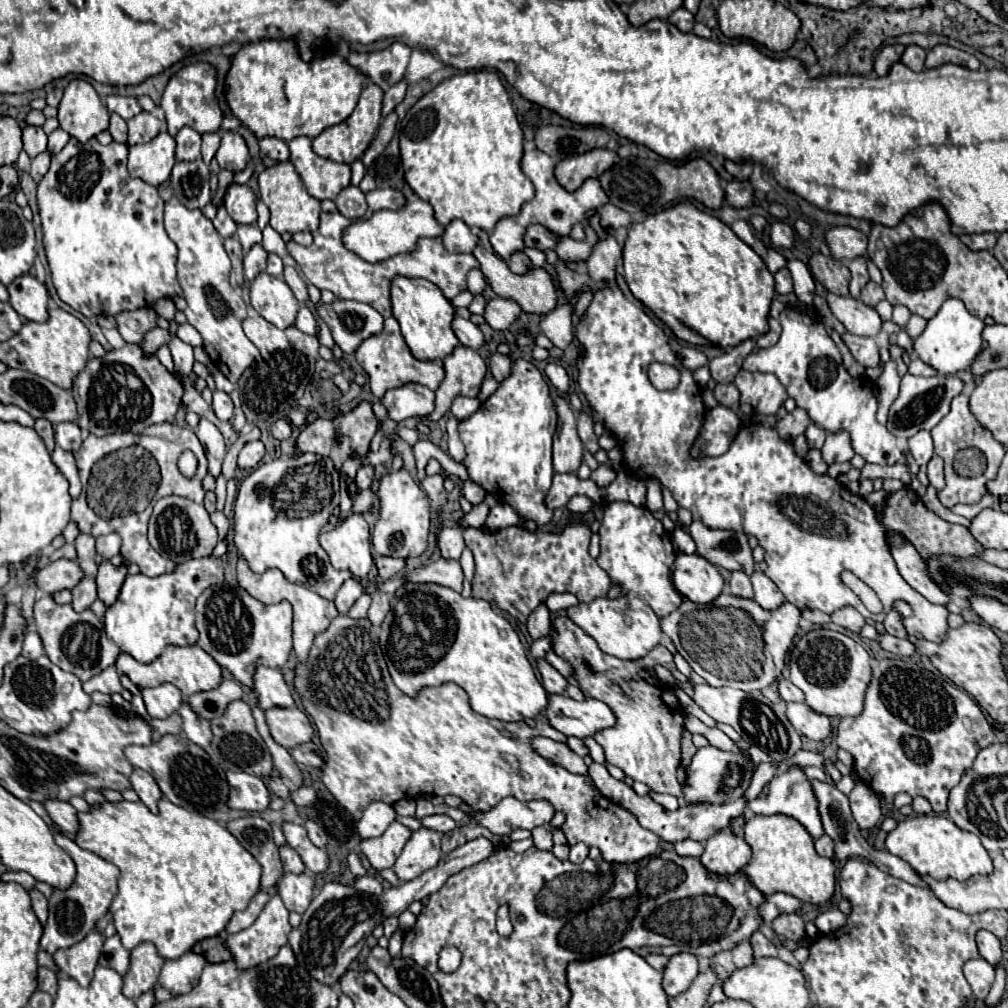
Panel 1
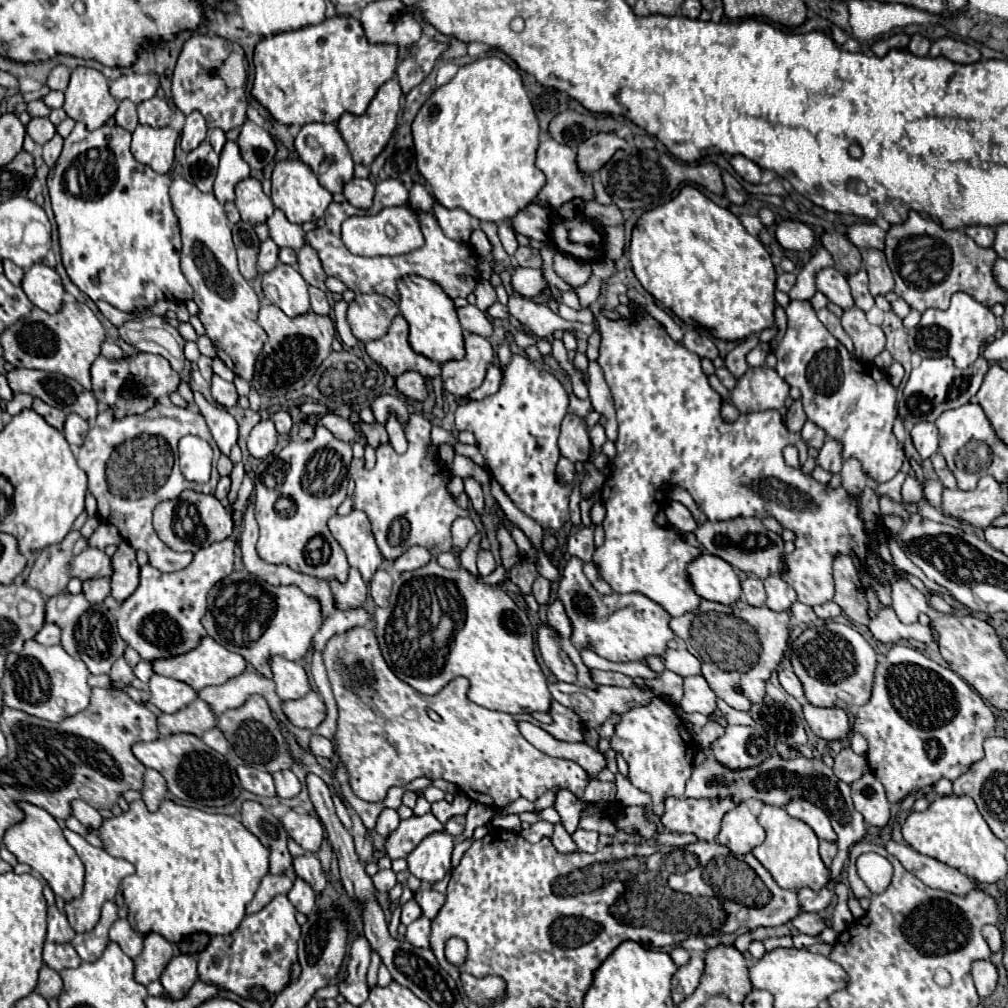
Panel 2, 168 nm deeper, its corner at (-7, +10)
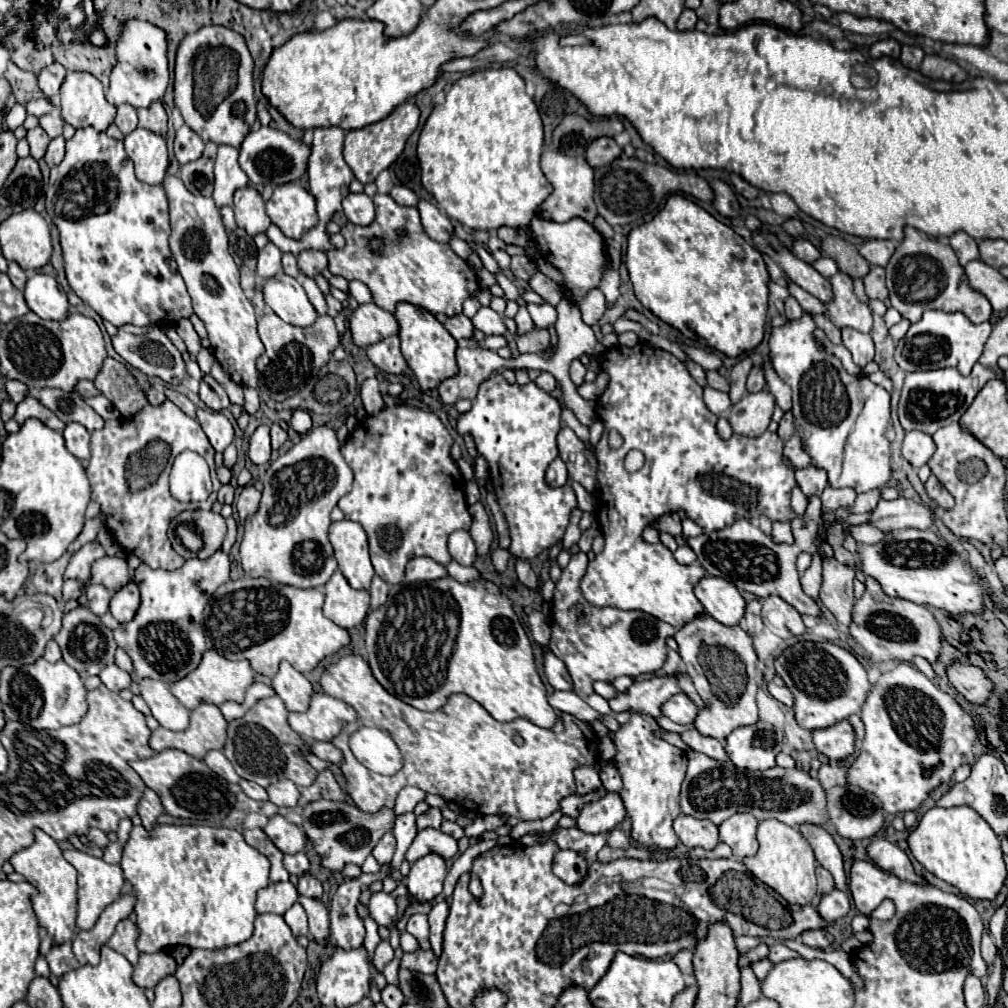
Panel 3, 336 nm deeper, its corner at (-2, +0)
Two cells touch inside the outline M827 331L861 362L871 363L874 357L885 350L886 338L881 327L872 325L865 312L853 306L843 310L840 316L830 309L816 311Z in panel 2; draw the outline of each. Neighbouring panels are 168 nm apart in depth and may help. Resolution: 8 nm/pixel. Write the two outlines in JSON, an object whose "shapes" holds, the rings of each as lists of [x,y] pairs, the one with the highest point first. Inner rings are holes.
{"shapes":[[[[853,306],[840,315],[843,329],[854,343],[854,357],[861,362],[871,363],[874,357],[885,350],[886,338],[881,327],[872,325],[865,312]]],[[[819,309],[816,311],[818,318],[822,321],[823,325],[827,328],[827,331],[833,335],[840,343],[849,350],[850,354],[854,354],[854,343],[852,339],[843,329],[840,316],[834,315],[830,309]]]]}

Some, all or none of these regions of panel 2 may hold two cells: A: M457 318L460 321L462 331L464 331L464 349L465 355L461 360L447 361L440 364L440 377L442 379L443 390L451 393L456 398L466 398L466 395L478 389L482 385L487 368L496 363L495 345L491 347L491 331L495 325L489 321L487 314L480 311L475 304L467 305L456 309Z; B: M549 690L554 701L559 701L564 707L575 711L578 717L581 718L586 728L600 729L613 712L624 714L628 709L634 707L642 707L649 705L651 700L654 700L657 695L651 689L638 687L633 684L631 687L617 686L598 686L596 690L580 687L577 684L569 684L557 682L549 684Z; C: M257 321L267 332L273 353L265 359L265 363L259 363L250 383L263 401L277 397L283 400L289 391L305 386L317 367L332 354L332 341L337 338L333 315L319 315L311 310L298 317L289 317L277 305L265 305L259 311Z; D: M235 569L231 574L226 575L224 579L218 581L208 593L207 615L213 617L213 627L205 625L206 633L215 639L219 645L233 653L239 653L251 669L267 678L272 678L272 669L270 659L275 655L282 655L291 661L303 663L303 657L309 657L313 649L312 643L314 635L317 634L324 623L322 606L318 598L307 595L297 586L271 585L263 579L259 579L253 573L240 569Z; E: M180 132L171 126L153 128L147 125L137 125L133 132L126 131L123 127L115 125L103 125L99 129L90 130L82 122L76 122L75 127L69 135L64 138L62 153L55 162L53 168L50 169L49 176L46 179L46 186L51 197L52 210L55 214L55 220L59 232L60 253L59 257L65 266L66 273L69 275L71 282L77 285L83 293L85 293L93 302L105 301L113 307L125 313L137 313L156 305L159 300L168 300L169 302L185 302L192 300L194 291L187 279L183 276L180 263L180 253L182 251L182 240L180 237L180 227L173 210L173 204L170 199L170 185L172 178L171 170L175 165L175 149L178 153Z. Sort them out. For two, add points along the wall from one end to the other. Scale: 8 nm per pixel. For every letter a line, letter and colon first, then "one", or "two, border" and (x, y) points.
A: two, border (465, 333), (480, 334), (490, 339)
B: one
C: one
D: one
E: two, border (132, 132), (129, 144), (130, 152), (142, 164), (147, 164), (159, 173), (169, 174)

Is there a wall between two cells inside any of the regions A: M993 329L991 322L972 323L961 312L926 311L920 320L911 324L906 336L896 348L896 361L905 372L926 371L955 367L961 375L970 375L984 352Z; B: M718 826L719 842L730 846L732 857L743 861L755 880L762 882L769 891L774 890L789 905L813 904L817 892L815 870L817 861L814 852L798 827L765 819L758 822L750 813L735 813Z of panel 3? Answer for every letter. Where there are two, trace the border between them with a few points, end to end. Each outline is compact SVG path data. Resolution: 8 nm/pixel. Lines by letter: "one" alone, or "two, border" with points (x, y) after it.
A: one
B: two, border (758, 822), (756, 825), (757, 850), (753, 855), (746, 856), (742, 860)

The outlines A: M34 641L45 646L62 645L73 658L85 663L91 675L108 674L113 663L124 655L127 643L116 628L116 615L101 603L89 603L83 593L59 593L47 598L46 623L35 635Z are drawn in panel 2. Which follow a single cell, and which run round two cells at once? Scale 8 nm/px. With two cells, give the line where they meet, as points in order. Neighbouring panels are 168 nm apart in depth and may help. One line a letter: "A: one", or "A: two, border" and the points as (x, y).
A: two, border (46, 622), (52, 622), (60, 630), (60, 644)

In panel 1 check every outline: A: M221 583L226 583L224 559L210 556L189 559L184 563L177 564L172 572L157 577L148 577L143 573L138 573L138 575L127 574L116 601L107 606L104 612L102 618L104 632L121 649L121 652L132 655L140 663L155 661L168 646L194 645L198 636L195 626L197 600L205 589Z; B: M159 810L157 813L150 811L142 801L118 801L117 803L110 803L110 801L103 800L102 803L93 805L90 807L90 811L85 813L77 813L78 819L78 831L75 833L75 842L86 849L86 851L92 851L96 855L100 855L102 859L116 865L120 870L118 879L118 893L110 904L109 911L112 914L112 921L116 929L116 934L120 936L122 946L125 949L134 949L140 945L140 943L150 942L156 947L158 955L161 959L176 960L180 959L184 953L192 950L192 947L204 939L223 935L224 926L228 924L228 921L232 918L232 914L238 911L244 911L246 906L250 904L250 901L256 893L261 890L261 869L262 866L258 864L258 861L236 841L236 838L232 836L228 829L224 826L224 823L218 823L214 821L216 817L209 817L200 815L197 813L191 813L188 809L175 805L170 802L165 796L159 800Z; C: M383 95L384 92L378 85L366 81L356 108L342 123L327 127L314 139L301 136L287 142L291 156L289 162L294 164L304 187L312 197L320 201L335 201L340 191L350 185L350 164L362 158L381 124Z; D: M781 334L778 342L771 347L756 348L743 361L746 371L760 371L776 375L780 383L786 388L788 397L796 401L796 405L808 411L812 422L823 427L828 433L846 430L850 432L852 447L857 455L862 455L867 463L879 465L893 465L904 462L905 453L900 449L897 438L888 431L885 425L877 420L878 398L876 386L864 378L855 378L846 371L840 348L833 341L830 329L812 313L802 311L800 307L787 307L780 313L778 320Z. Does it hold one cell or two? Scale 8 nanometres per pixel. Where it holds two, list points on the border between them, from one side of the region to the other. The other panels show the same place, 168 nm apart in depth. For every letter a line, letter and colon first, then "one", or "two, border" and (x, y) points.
A: one
B: one
C: two, border (312, 139), (310, 146), (317, 154), (349, 164)
D: one

